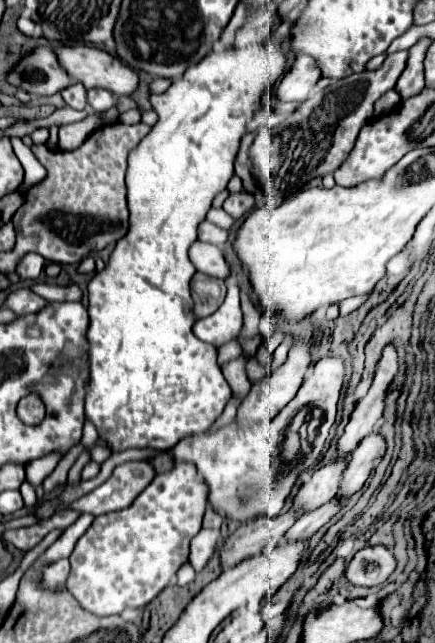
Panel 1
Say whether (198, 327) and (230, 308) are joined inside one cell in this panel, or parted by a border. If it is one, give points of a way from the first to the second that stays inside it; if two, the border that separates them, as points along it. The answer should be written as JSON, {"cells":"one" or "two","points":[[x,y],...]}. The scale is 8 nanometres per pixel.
{"cells":"one","points":[[201,330],[214,332]]}

